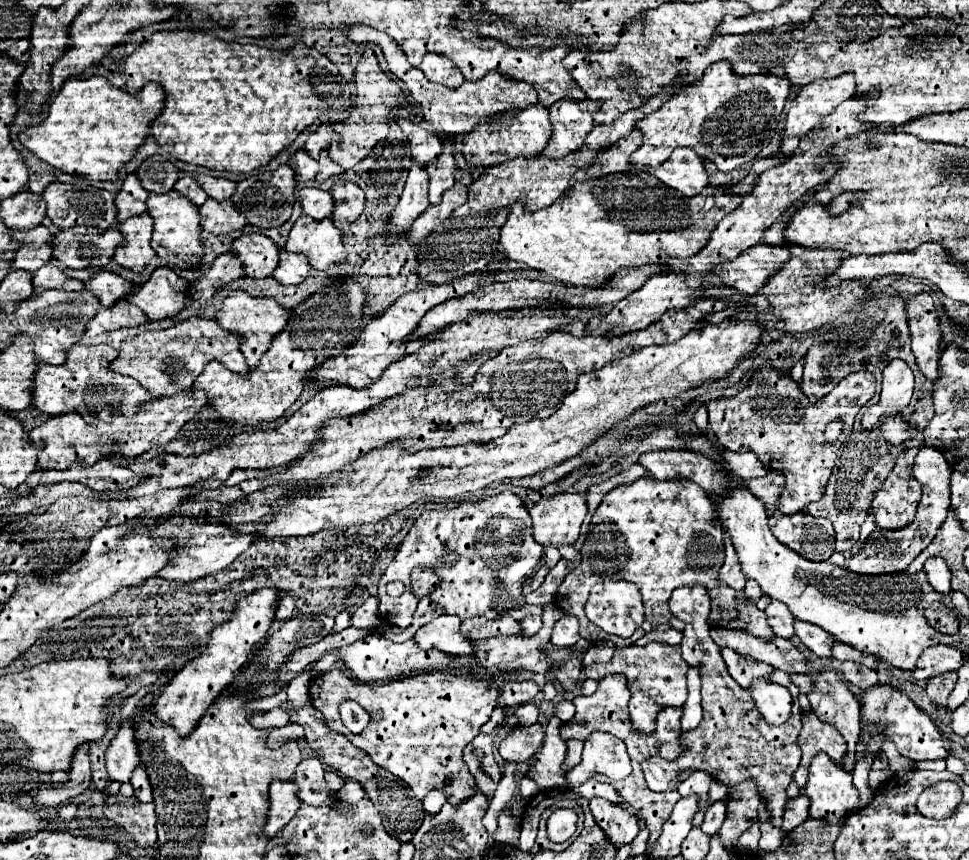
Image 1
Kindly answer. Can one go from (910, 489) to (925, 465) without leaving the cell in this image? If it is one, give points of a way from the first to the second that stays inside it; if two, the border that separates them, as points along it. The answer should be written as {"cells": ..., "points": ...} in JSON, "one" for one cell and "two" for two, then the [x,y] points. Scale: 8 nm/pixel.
{"cells":"two","points":[[877,529],[901,530],[913,522],[923,494],[922,485],[916,480],[916,477],[913,477],[912,472],[919,449]]}

